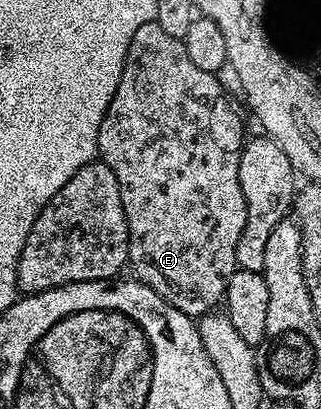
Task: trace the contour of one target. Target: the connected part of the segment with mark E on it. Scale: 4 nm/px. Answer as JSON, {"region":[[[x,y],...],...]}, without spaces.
{"region":[[[156,23],[138,26],[134,38],[130,38],[130,50],[126,50],[126,62],[122,66],[122,78],[118,82],[118,90],[102,118],[102,126],[98,130],[98,156],[110,170],[114,170],[114,178],[118,178],[118,186],[122,194],[122,210],[126,214],[128,227],[128,264],[133,268],[135,279],[150,286],[170,306],[182,310],[182,314],[199,318],[215,309],[216,303],[225,299],[228,290],[228,279],[237,271],[236,251],[238,238],[242,238],[242,226],[246,226],[246,198],[242,194],[242,186],[238,182],[238,162],[240,152],[244,149],[246,139],[245,121],[236,113],[233,101],[225,92],[216,73],[207,72],[197,67],[187,54],[183,40],[174,38],[174,34],[166,34],[162,26]]]}

